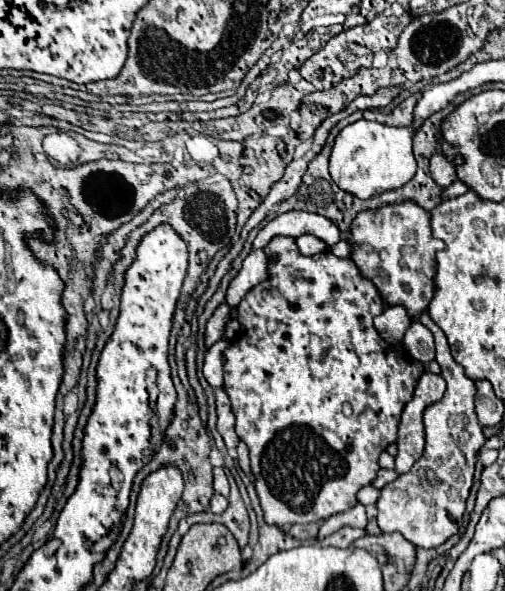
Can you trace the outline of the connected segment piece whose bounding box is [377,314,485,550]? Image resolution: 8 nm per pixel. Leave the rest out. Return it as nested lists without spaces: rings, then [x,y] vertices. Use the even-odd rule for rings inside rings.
[[[421,316],[421,324],[427,326],[433,336],[435,336],[435,346],[437,346],[437,362],[441,366],[441,376],[447,382],[447,390],[443,394],[443,400],[427,406],[427,410],[423,412],[423,424],[425,424],[425,450],[423,456],[413,464],[413,468],[407,474],[397,476],[395,482],[389,482],[383,490],[381,496],[377,500],[377,524],[383,532],[401,532],[413,546],[419,548],[435,548],[439,544],[443,544],[449,536],[459,532],[461,526],[461,516],[465,512],[465,500],[469,496],[471,484],[473,484],[473,470],[475,470],[475,458],[479,448],[485,444],[485,436],[483,434],[482,426],[477,422],[477,414],[475,414],[475,384],[471,378],[465,376],[463,366],[459,366],[449,350],[449,342],[443,334],[443,330],[427,316]]]

